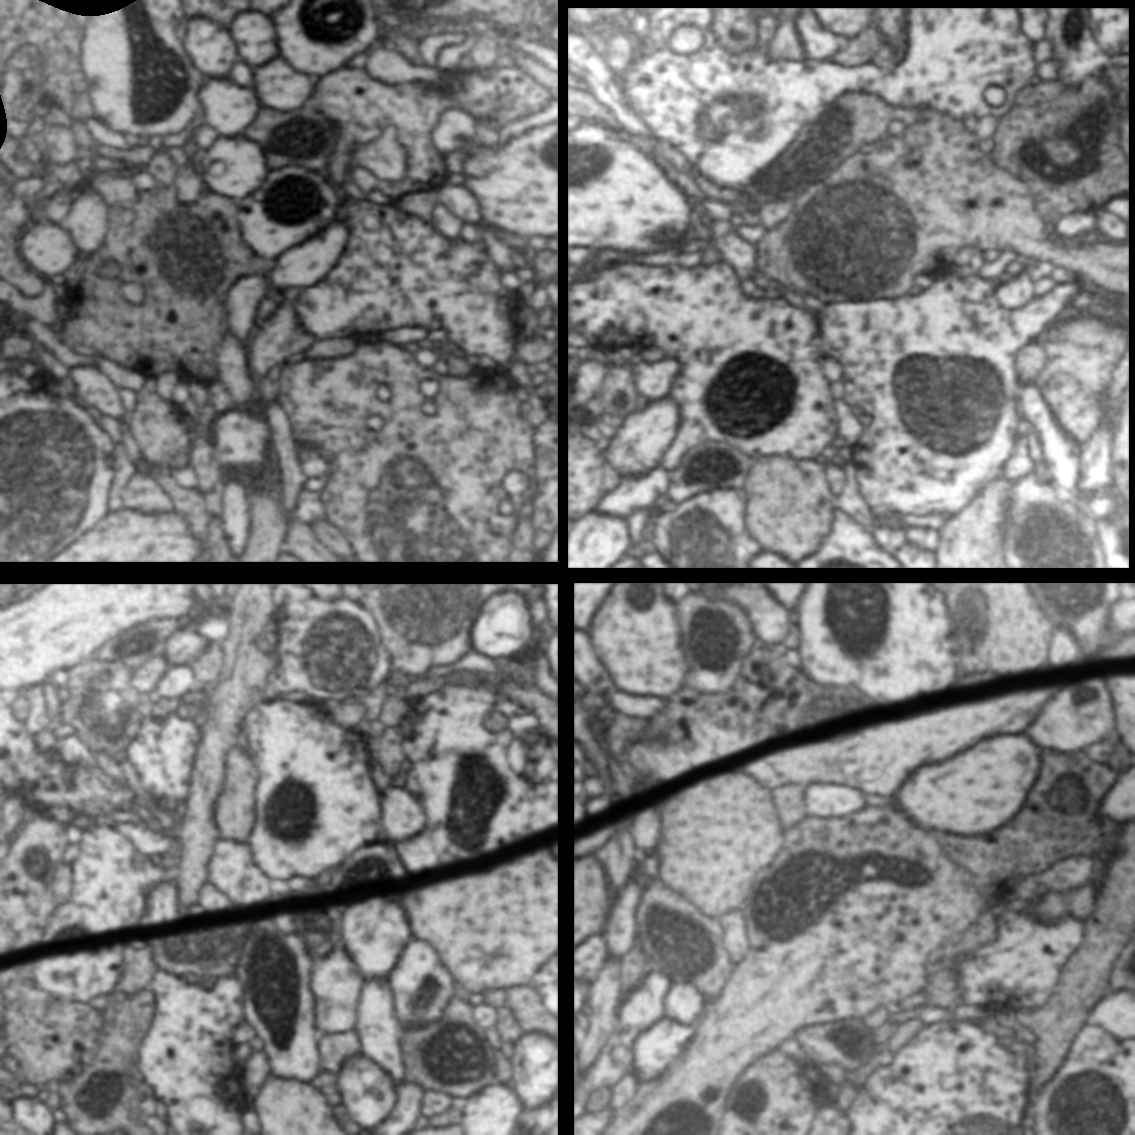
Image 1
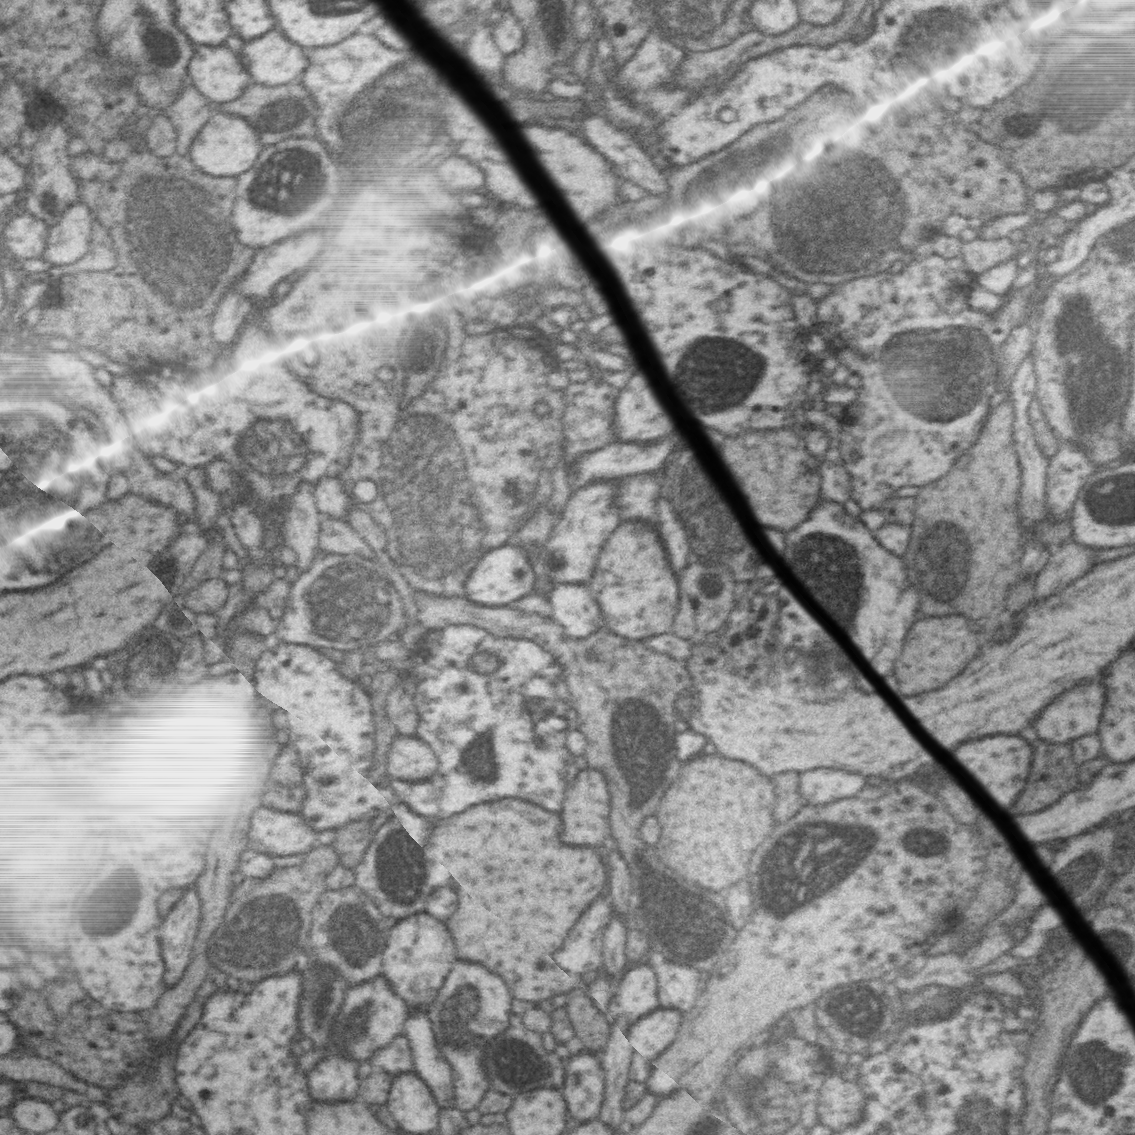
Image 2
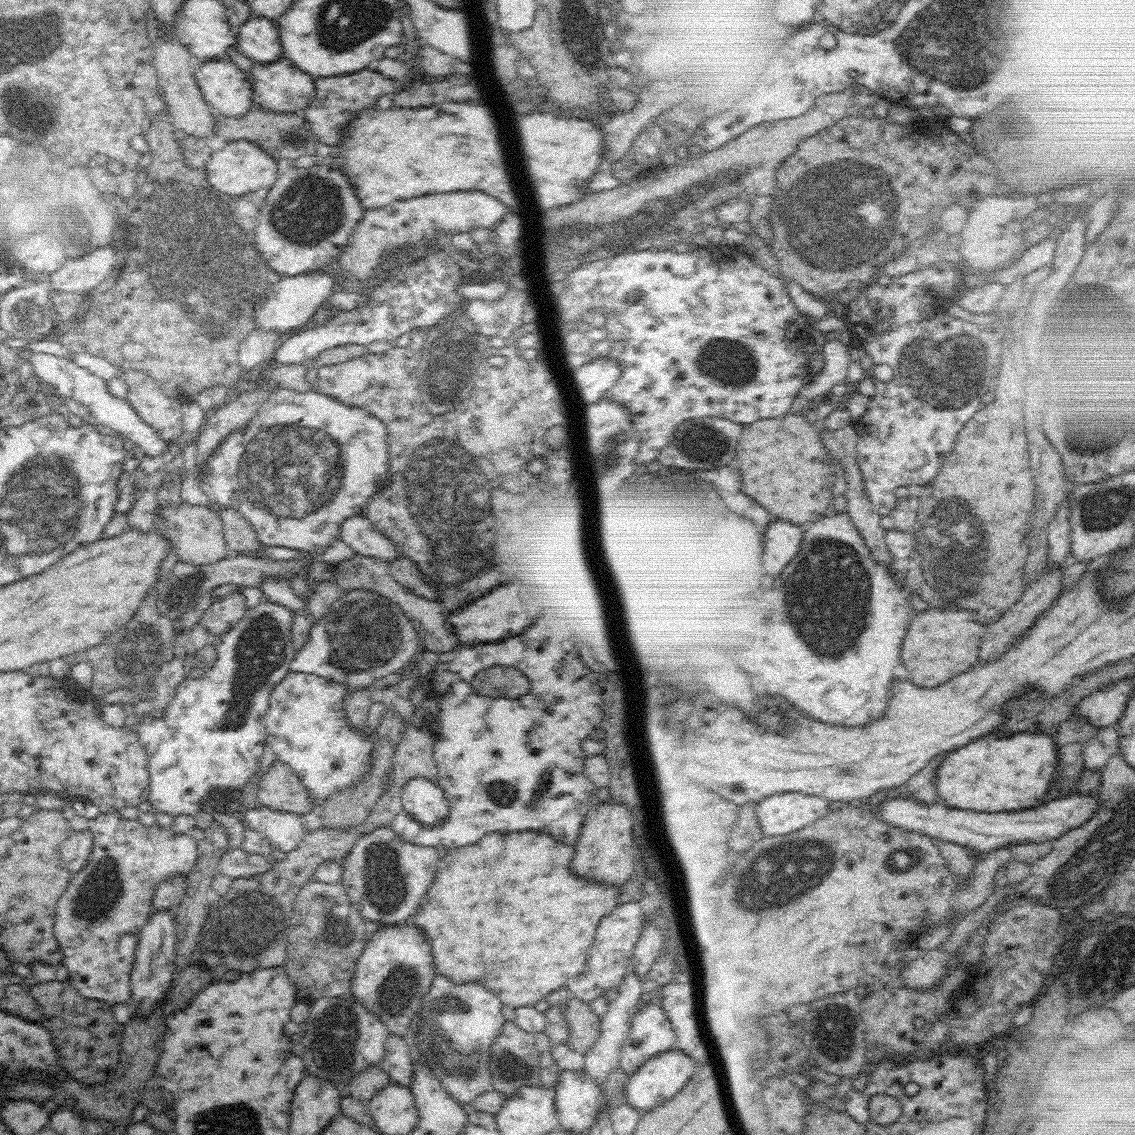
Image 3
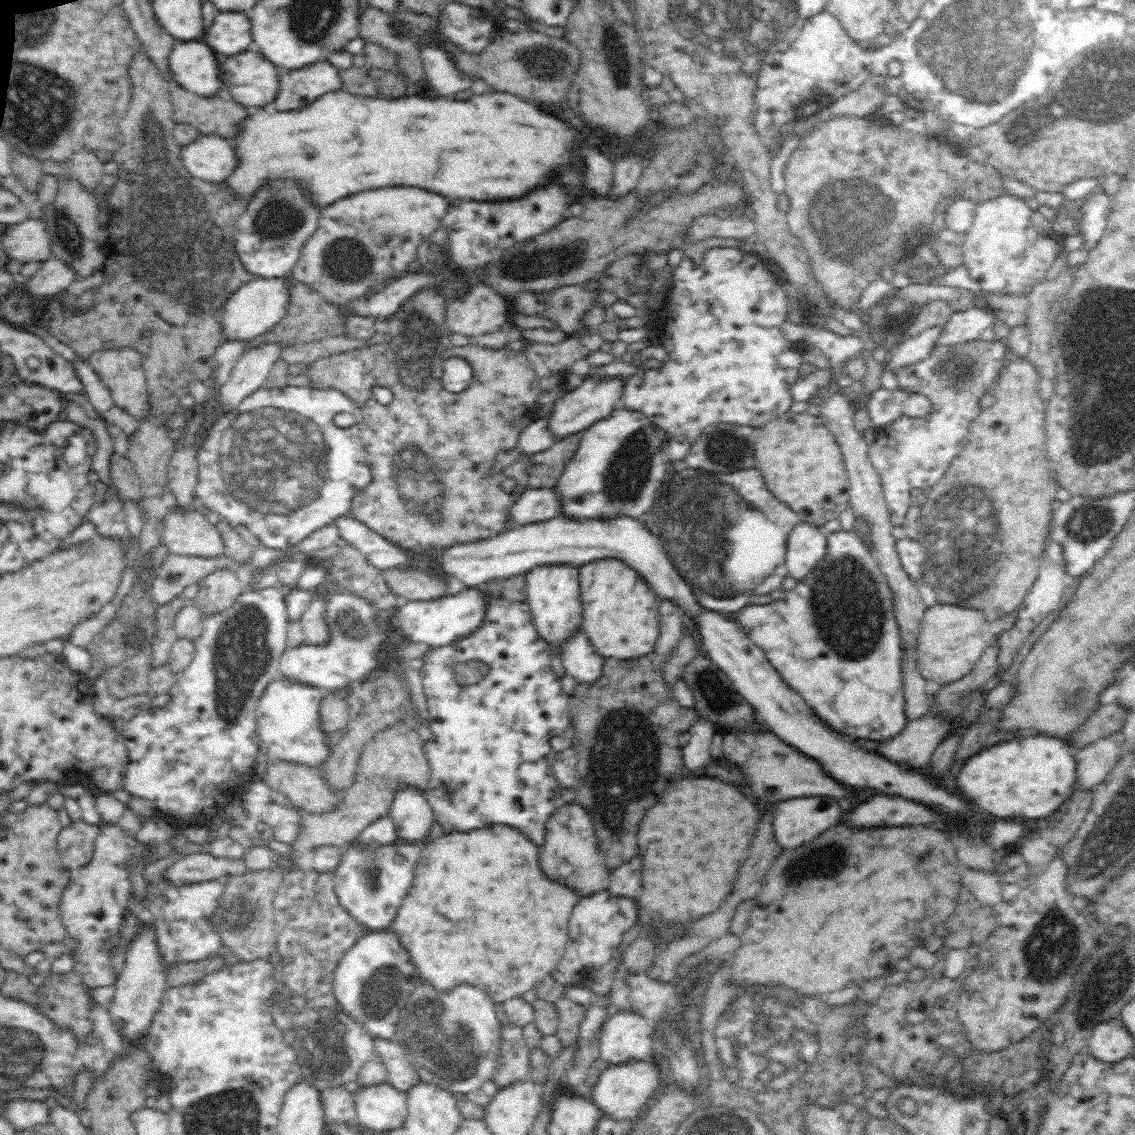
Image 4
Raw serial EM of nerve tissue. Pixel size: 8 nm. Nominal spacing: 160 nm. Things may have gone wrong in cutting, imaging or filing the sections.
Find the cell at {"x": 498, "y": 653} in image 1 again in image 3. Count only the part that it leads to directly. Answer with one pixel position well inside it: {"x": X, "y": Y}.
{"x": 505, "y": 611}

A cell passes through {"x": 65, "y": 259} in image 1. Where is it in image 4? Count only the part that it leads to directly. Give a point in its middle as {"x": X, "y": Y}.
{"x": 28, "y": 241}

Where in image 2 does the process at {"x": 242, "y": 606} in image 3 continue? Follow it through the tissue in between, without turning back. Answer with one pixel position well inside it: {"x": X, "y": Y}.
{"x": 210, "y": 595}

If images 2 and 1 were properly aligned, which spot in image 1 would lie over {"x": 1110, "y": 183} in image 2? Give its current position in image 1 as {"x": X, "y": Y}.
{"x": 1115, "y": 209}

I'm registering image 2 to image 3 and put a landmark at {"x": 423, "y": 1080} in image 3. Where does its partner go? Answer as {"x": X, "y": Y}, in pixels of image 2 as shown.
{"x": 440, "y": 1079}

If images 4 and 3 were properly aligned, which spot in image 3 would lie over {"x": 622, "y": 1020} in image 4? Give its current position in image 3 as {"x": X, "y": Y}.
{"x": 643, "y": 1024}

